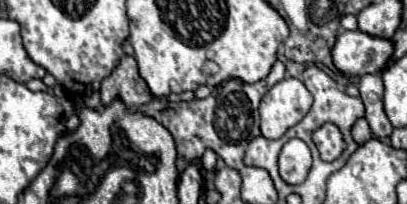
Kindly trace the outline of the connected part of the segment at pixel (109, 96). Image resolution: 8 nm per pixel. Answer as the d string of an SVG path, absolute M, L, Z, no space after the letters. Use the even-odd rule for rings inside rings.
M123 56L115 70L101 82L101 100L103 104L109 104L115 96L121 96L121 100L131 108L139 110L139 106L145 106L147 102L155 100L147 86L143 84L139 72L137 72L137 62L133 56Z

